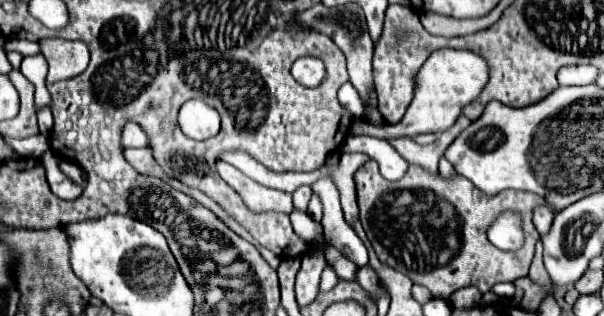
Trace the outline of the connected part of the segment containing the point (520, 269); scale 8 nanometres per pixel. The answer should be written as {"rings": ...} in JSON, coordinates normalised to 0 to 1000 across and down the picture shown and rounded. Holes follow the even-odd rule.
{"rings":[[[621,506],[604,513],[598,538],[591,538],[591,608],[594,608],[598,703],[604,709],[601,722],[631,829],[651,842],[654,854],[664,854],[667,867],[677,867],[684,899],[710,911],[717,943],[737,946],[767,905],[790,905],[793,918],[813,918],[823,892],[853,892],[856,880],[873,873],[876,835],[886,804],[886,772],[892,759],[892,741],[879,696],[882,665],[892,652],[909,652],[902,627],[879,608],[833,601],[823,620],[806,620],[796,614],[796,601],[790,601],[773,563],[763,563],[757,551],[750,563],[733,563],[730,551],[710,551],[704,532],[690,519],[677,519],[664,570],[644,576],[631,557],[627,519]],[[829,665],[863,665],[869,684],[869,778],[859,797],[833,797],[806,759],[803,734],[810,722],[810,703],[816,703],[816,690]]]}

